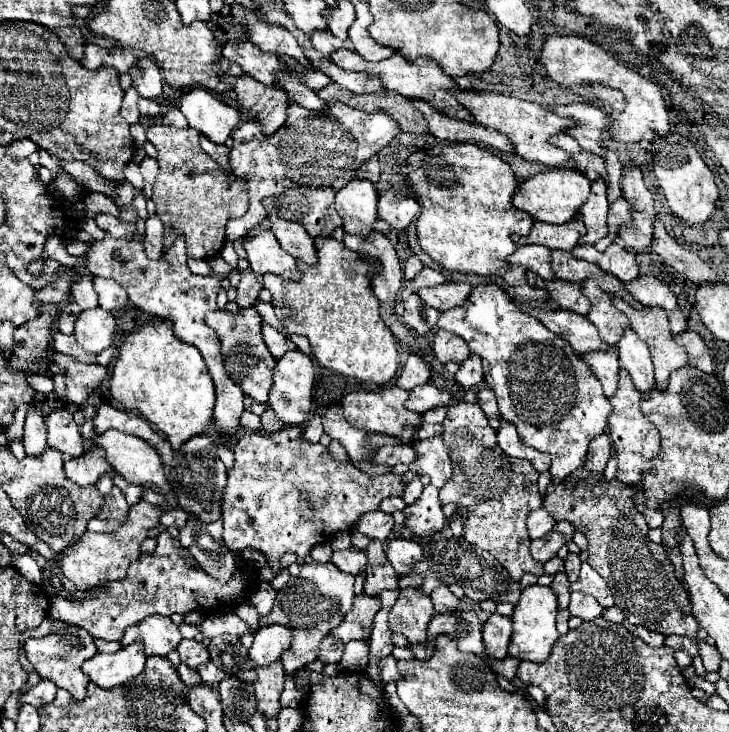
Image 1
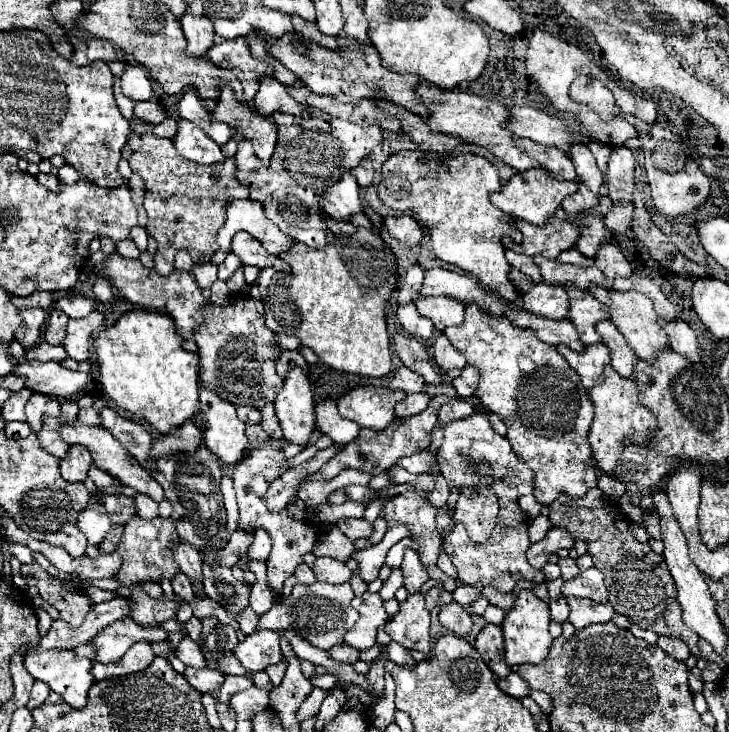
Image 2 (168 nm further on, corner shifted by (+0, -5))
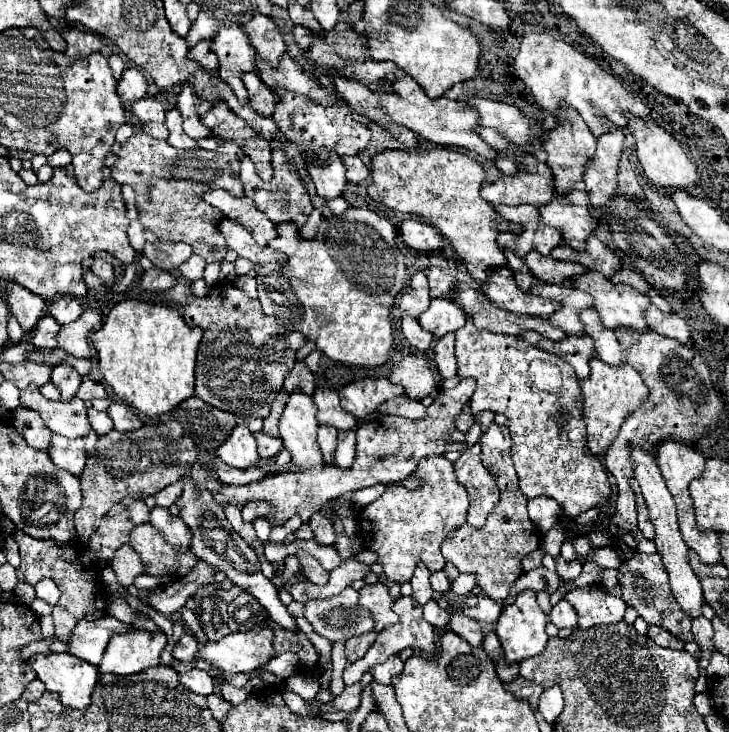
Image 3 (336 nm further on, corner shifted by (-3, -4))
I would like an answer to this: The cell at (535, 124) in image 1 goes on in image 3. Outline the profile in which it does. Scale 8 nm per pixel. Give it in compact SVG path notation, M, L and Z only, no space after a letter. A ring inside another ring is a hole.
M405 76L405 78L395 82L395 94L383 92L381 86L377 86L375 90L381 98L383 112L393 122L403 124L405 128L417 132L421 138L425 138L429 142L435 142L435 144L467 148L467 150L473 150L475 154L479 154L487 160L495 160L499 156L499 152L493 150L487 142L483 142L481 136L475 132L475 128L479 126L479 114L475 114L475 110L471 110L471 106L467 106L463 100L449 100L445 96L429 98L423 92L423 88L411 76ZM397 94L399 94L399 98L397 98Z

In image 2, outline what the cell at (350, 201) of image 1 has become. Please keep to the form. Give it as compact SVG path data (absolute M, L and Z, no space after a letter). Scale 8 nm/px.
M344 171L340 179L324 191L322 207L336 221L350 221L352 213L362 211L360 187L350 171Z

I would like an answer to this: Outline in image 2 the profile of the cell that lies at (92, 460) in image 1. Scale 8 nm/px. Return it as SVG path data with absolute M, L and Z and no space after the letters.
M72 445L68 449L68 457L60 459L60 473L68 481L86 481L88 467L92 465L92 457L86 447Z

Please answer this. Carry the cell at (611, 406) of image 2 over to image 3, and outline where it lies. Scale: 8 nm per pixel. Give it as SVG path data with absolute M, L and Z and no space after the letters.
M599 358L591 360L591 376L581 382L581 390L585 398L583 416L587 422L587 454L601 458L619 434L625 418L633 414L643 404L643 400L649 398L649 390L633 366L609 366Z

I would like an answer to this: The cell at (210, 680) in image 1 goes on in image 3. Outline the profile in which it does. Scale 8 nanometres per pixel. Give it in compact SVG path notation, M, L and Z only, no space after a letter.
M191 668L189 672L181 674L179 676L181 684L187 686L191 692L195 694L201 694L201 696L209 696L215 692L215 680L209 672L205 670L199 670L199 668Z

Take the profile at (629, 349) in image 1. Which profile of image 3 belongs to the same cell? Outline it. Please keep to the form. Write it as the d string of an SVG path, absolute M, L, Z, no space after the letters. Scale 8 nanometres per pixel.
M587 308L581 312L581 322L585 324L587 334L595 340L597 348L597 358L611 366L621 366L623 364L623 352L619 350L619 340L615 338L615 332L605 328L599 322L599 314L595 308Z

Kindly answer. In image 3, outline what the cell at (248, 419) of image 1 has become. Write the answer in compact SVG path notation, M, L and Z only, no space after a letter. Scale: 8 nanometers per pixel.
M255 432L253 436L255 436L255 440L257 440L257 450L259 450L259 456L261 456L261 458L273 458L273 456L277 456L277 452L283 448L281 438L271 438L271 436L265 434L265 432Z

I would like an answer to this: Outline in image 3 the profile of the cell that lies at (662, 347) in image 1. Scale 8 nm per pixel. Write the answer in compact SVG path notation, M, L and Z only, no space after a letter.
M585 272L581 276L575 276L573 286L583 290L583 292L591 292L591 296L595 298L595 310L599 312L601 322L607 328L611 328L611 330L629 328L629 330L639 332L639 334L651 330L647 326L647 320L645 320L645 310L651 304L651 300L645 294L639 294L635 288L631 288L627 284L613 284L611 280L603 278L603 274L599 274L599 272Z

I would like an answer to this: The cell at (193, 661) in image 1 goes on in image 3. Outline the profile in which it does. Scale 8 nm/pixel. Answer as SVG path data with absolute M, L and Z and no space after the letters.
M183 634L181 640L175 644L173 648L173 656L177 660L185 660L185 662L191 662L191 658L195 658L195 650L199 650L199 644L195 640L193 634Z

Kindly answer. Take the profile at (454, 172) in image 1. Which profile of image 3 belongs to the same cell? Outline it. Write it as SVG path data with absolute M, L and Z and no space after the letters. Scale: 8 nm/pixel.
M435 148L429 152L385 150L373 158L371 176L373 184L369 184L367 194L389 210L413 214L437 228L453 246L461 265L473 280L485 282L485 278L489 278L491 268L487 264L497 262L497 266L505 266L503 250L497 244L497 226L503 222L503 216L479 194L485 182L485 168L477 160L449 148Z

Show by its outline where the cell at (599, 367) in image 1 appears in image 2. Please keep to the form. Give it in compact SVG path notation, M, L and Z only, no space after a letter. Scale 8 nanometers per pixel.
M604 343L584 345L584 351L576 353L566 345L556 345L556 351L566 357L570 367L580 375L580 381L586 389L592 389L604 377L604 365L610 363L610 351Z

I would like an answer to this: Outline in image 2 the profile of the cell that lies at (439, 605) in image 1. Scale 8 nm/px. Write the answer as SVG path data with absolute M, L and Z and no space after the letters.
M454 601L450 605L446 605L446 607L442 607L438 617L440 617L440 625L444 629L448 629L448 631L452 631L452 633L456 633L460 637L466 637L470 633L470 629L472 629L470 613L462 605L458 605Z

